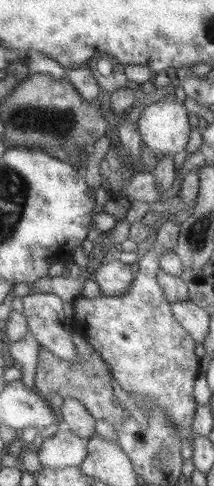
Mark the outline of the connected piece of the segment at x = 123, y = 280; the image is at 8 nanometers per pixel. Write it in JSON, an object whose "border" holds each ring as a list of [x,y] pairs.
{"border":[[[112,260],[107,264],[102,262],[102,266],[94,272],[92,279],[97,282],[101,295],[119,296],[128,291],[134,276],[130,266],[119,260]]]}

